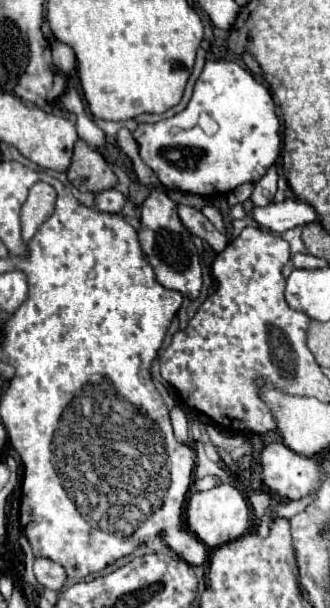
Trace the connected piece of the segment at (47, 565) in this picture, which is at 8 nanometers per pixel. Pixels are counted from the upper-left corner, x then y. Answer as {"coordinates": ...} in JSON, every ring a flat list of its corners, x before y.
{"coordinates":[[44,556,34,558,34,576,44,588,50,588,56,592,62,590,66,580,68,580,64,566,60,566,60,564,44,558]]}

